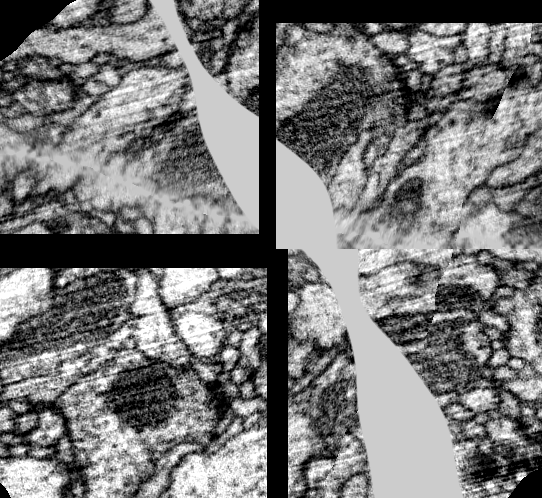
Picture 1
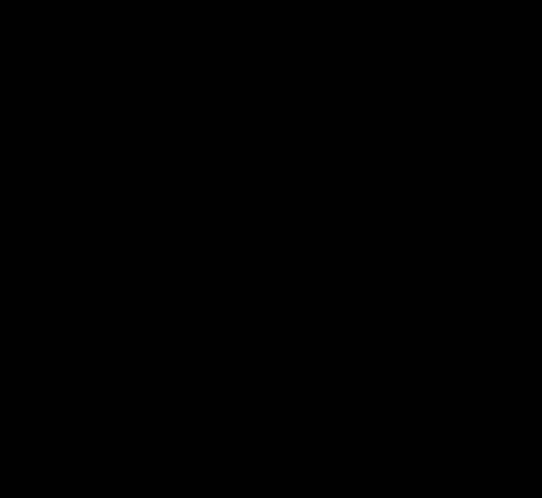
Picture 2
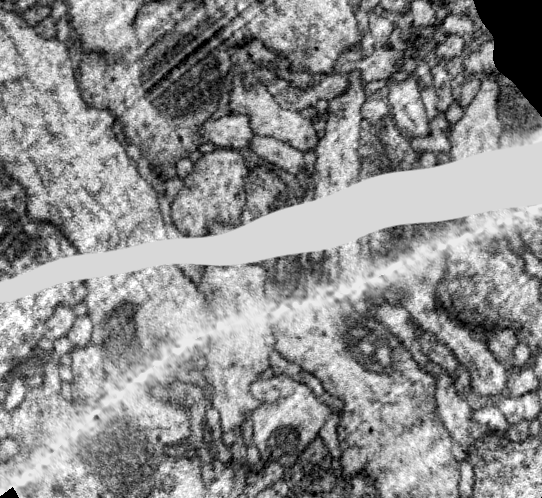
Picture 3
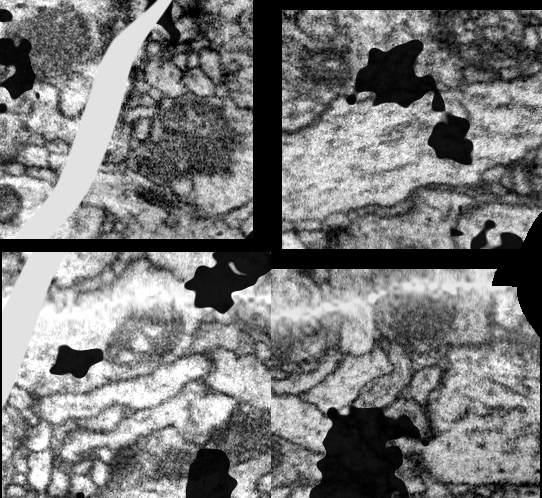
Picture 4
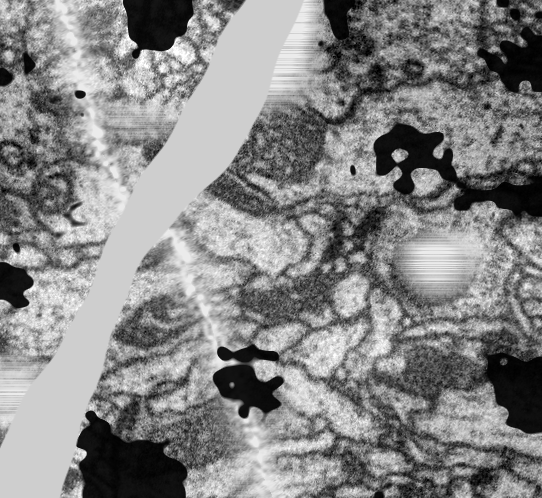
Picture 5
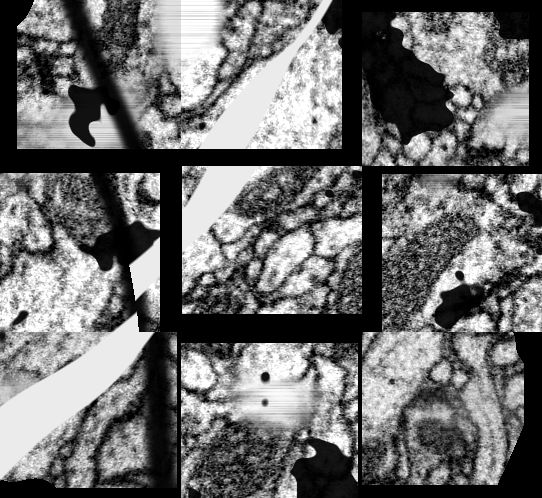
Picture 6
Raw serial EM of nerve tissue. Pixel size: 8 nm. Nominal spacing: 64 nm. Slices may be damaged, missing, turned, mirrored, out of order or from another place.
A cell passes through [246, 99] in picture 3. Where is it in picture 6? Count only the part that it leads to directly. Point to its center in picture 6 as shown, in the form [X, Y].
[276, 357]

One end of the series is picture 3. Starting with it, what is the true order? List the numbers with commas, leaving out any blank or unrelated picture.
3, 4, 5, 1, 6

